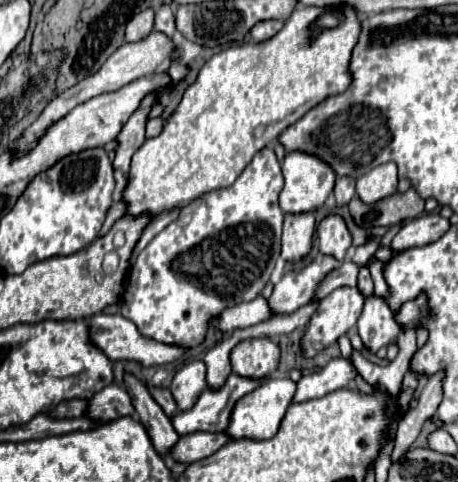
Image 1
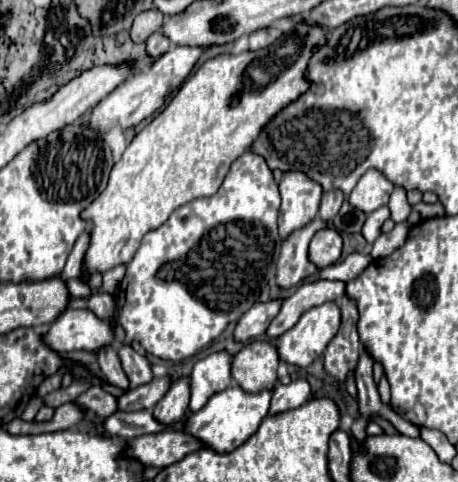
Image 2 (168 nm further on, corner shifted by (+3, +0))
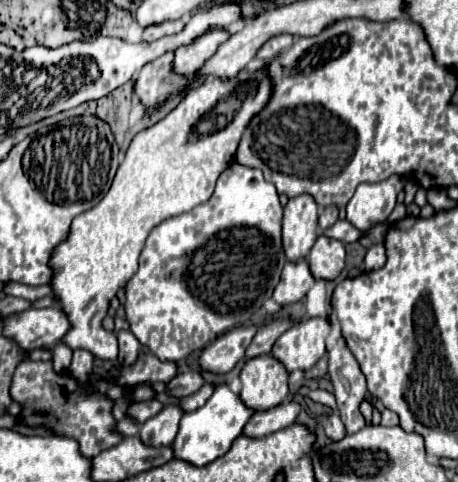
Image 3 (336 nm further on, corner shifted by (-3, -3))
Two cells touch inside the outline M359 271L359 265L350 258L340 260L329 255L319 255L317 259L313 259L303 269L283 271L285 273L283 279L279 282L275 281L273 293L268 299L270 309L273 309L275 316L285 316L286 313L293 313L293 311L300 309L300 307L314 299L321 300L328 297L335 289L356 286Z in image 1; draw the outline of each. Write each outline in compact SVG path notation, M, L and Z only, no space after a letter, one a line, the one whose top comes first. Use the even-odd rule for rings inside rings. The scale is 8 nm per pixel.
M322 254L303 269L283 271L283 279L275 281L273 293L268 299L270 309L273 309L275 316L285 316L286 313L293 313L310 303L314 300L317 287L333 269L341 267L342 263L344 260Z
M350 258L344 259L341 267L333 269L317 287L314 299L324 299L340 287L356 286L359 271L360 267L357 263L354 263Z

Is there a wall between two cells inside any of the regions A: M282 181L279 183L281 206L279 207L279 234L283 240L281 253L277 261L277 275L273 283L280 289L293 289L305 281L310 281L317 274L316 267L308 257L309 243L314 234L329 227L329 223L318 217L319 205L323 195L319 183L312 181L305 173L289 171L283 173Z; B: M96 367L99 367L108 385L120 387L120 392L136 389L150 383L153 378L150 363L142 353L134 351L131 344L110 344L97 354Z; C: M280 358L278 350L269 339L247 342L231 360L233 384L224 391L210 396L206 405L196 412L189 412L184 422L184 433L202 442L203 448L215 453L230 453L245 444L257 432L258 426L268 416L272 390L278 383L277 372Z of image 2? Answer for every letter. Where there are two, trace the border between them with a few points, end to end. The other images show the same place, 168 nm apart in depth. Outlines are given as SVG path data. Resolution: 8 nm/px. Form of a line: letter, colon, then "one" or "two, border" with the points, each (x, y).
A: two, border (317, 217), (294, 230), (283, 240)
B: two, border (117, 347), (116, 352), (121, 369), (127, 376), (129, 389)
C: two, border (234, 383), (247, 392), (257, 392), (263, 389), (271, 391)

